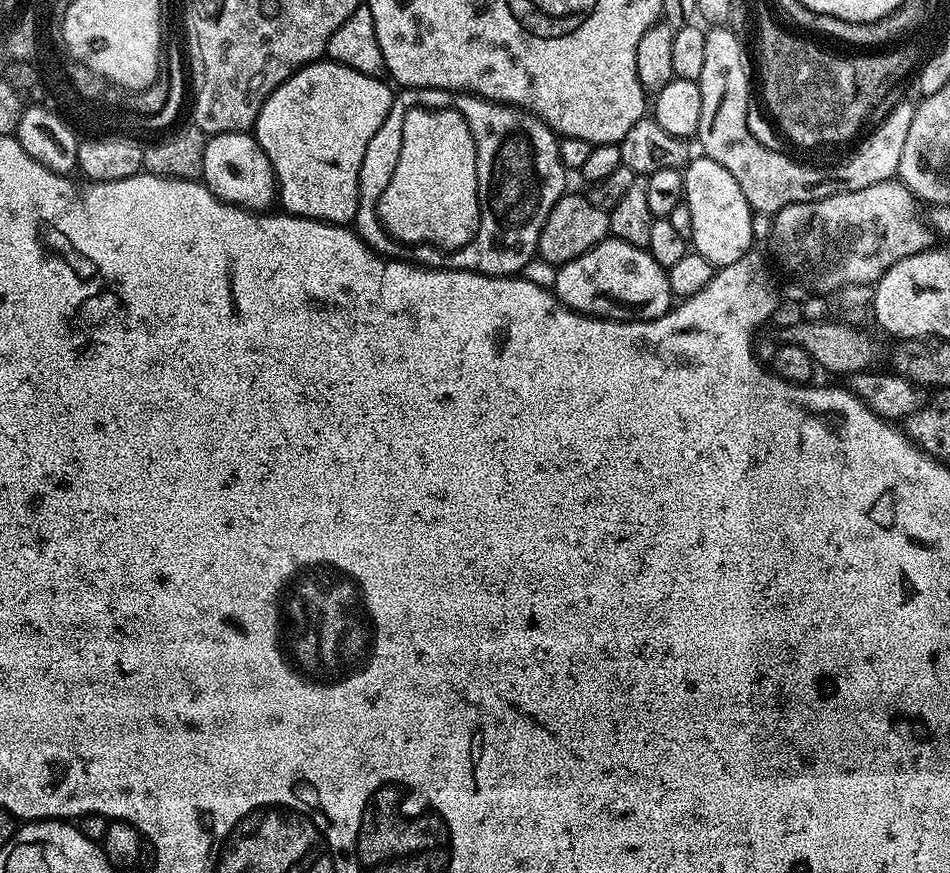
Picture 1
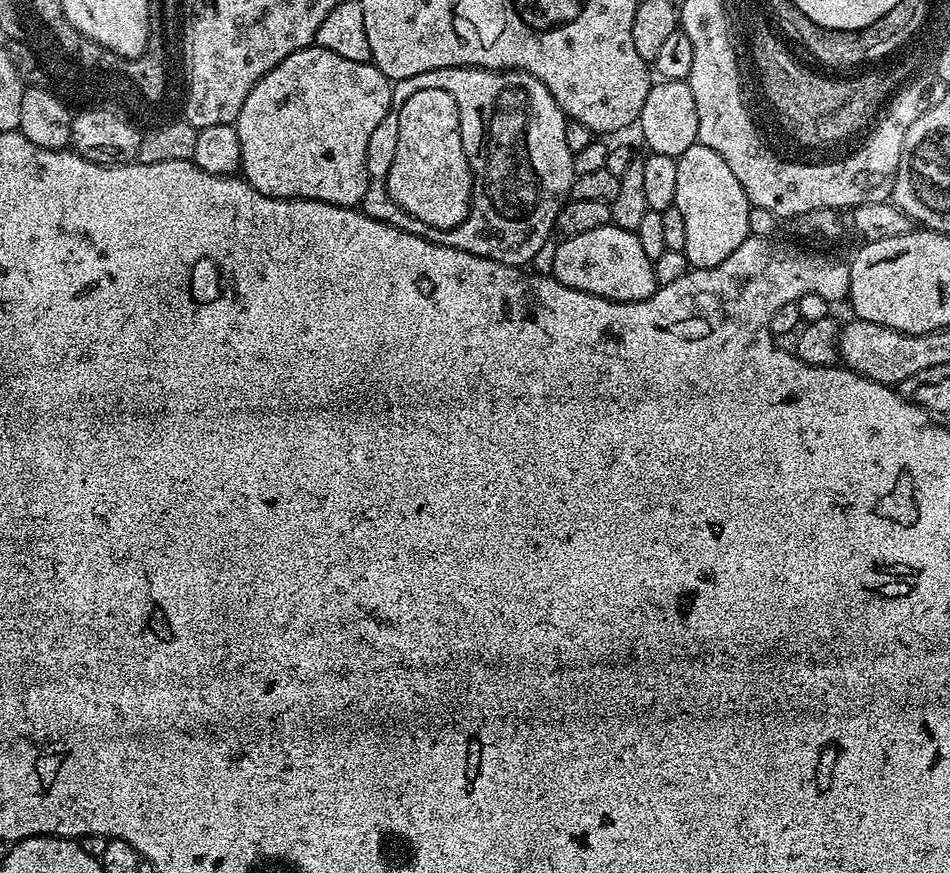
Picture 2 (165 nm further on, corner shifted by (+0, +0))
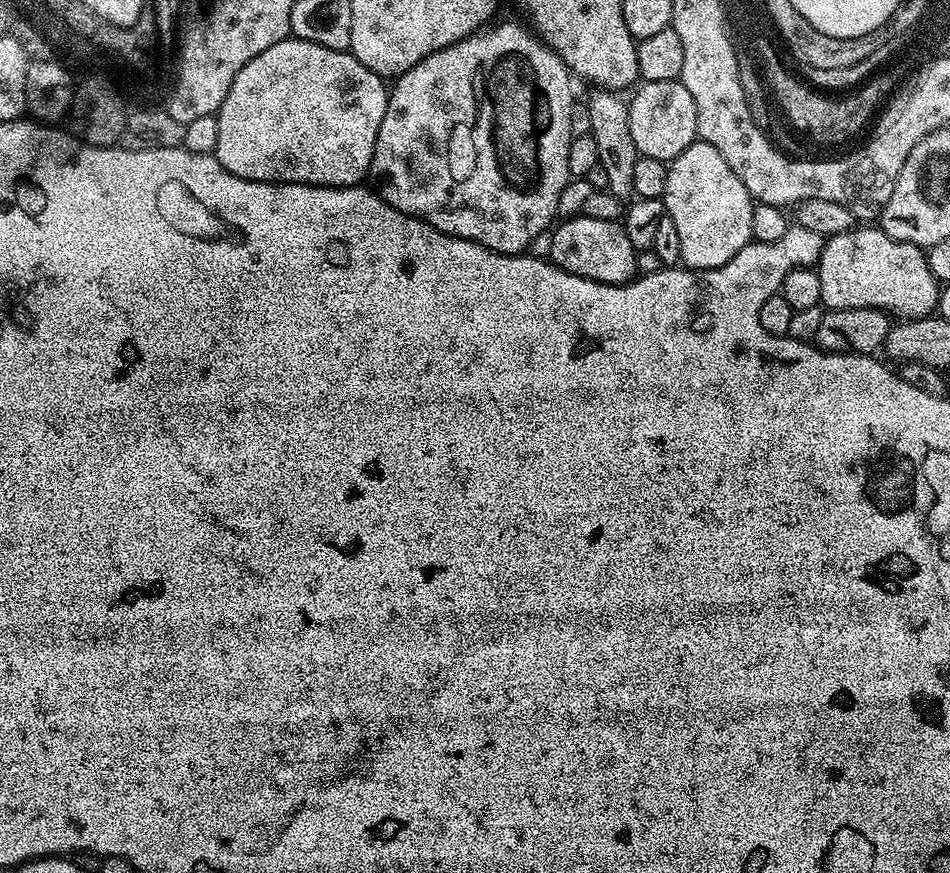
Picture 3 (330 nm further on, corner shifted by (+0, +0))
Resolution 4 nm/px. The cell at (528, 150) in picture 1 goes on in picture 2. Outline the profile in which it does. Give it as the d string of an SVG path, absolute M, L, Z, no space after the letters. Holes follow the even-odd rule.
M454 66L454 67L453 67L453 68L443 68L443 69L442 69L442 70L430 70L430 71L429 71L429 72L427 72L427 73L426 73L426 74L414 74L414 78L402 78L402 79L401 79L401 80L397 80L397 81L395 81L395 83L393 83L393 86L392 86L392 107L393 107L393 109L396 109L396 110L393 110L393 111L391 111L391 112L388 112L388 113L387 113L387 114L386 114L386 118L382 118L382 122L381 122L381 123L380 123L380 125L378 125L378 127L377 127L377 128L376 128L376 129L375 129L375 130L374 130L374 134L373 134L373 136L371 136L371 137L370 137L370 146L366 146L366 166L367 166L367 167L368 167L368 170L369 170L369 173L371 173L371 175L369 175L369 177L368 177L368 189L367 189L367 190L366 190L366 194L365 194L365 195L364 195L364 197L362 197L362 198L361 198L361 200L360 200L360 203L359 203L359 205L358 205L358 207L359 207L359 209L360 209L360 211L362 211L362 212L364 212L364 213L366 213L366 215L368 215L368 216L369 216L369 217L370 217L370 218L374 218L374 219L375 219L375 220L377 220L377 221L378 221L378 222L386 222L386 223L387 223L387 224L389 224L389 225L390 225L390 226L394 226L394 227L395 227L395 228L397 228L397 230L406 230L406 234L414 234L414 235L415 235L415 236L417 236L417 237L418 237L418 238L422 238L422 239L423 239L423 240L425 240L425 241L426 241L426 242L430 242L430 243L431 243L431 244L441 244L441 245L442 245L442 246L450 246L450 247L451 247L451 248L453 248L453 249L454 249L454 250L462 250L462 251L463 251L463 252L465 252L465 253L466 253L466 254L474 254L474 255L475 255L475 256L481 256L481 257L482 257L482 258L486 258L486 259L487 259L487 260L493 260L493 261L494 261L494 262L498 262L498 263L499 263L499 264L510 264L510 265L513 265L513 266L528 266L528 265L531 265L531 263L532 263L532 259L533 259L533 258L534 258L534 254L538 254L538 250L539 250L539 249L540 249L540 247L542 247L542 245L544 245L544 244L547 244L547 243L549 243L549 240L550 240L550 237L551 237L551 236L548 236L548 235L550 235L550 234L551 234L551 232L554 232L554 229L555 229L555 228L556 228L556 219L557 219L557 218L558 218L558 214L559 214L559 213L560 213L560 209L561 209L561 208L563 208L563 207L564 207L564 205L565 205L565 203L566 203L566 201L567 201L567 200L568 200L568 199L569 199L569 196L570 196L570 193L571 193L571 191L572 191L572 182L573 182L573 179L574 179L574 177L575 177L575 176L576 176L576 171L575 171L575 170L574 170L574 166L573 166L573 165L572 165L572 157L573 157L573 155L574 155L574 153L572 153L572 151L571 151L571 150L570 150L570 148L569 148L569 147L568 147L568 145L567 145L567 144L566 144L566 126L567 126L567 124L568 124L568 120L567 120L567 119L566 119L566 117L565 117L565 114L564 114L564 111L563 111L563 110L562 110L562 109L560 109L560 107L559 107L559 106L558 106L558 102L554 102L554 94L550 94L550 90L546 90L546 86L542 86L542 82L538 82L538 78L534 78L534 74L530 74L530 73L529 73L529 72L523 72L523 71L522 71L522 70L518 70L518 69L517 69L517 68L505 68L505 69L503 69L503 70L497 70L497 69L495 69L495 68L463 68L463 67L462 67L462 66ZM418 90L446 90L446 93L448 93L448 94L452 94L452 95L453 95L453 96L454 96L454 100L455 100L455 101L456 101L456 103L457 103L457 106L458 106L458 117L460 117L460 118L461 118L461 136L462 136L462 145L463 145L463 146L465 146L465 152L466 152L466 158L467 158L467 159L468 159L468 160L469 160L469 169L470 169L470 171L471 171L471 172L472 172L472 202L471 202L471 204L470 204L470 206L469 206L469 212L468 212L468 216L467 216L467 218L466 218L466 219L465 219L465 221L464 221L464 222L462 222L462 224L461 224L461 225L458 225L458 226L454 226L454 228L453 228L453 229L436 229L436 228L435 228L435 227L434 227L434 226L430 226L430 225L427 225L427 224L426 224L426 222L422 222L422 221L419 221L419 220L418 220L418 218L414 218L414 217L412 217L412 216L411 216L411 215L410 215L410 214L408 214L408 213L407 213L407 212L406 212L406 210L404 210L404 209L403 209L403 208L402 208L402 206L398 206L398 204L397 204L397 203L396 203L396 202L394 202L394 198L392 198L392 197L391 197L391 196L390 196L390 194L389 194L389 193L388 193L388 190L387 190L387 186L386 186L386 182L387 182L387 174L386 174L386 171L388 171L388 167L389 167L389 166L390 166L390 164L391 164L391 162L392 162L392 161L394 161L394 150L395 150L395 146L396 146L396 145L397 145L397 144L398 144L398 124L399 124L399 122L398 122L398 116L399 116L399 114L398 114L398 112L397 112L397 111L396 111L396 110L397 110L397 109L399 109L399 108L401 108L401 106L403 106L403 103L404 103L404 102L406 102L406 100L407 100L407 99L408 99L408 98L410 98L410 96L411 96L411 95L412 95L412 94L415 94L415 93L417 93L417 92L418 92Z

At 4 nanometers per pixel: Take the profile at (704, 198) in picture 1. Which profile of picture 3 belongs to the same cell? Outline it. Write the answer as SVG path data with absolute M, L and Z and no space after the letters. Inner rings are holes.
M703 142L691 144L668 164L662 199L666 215L674 218L685 268L699 270L722 266L753 239L753 198L746 186L742 186L742 178L726 166L726 158L722 158L714 146Z

